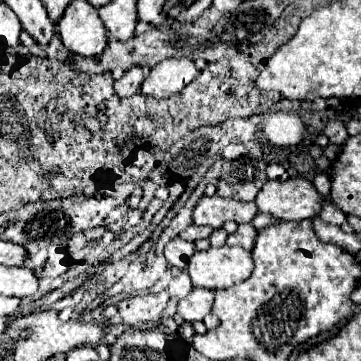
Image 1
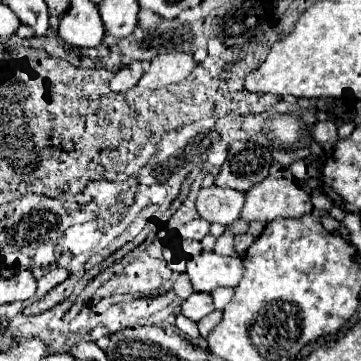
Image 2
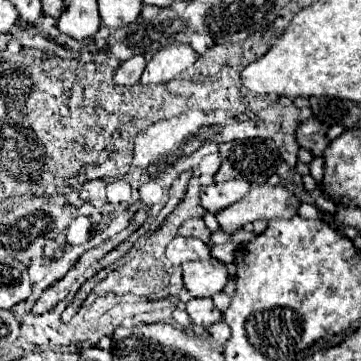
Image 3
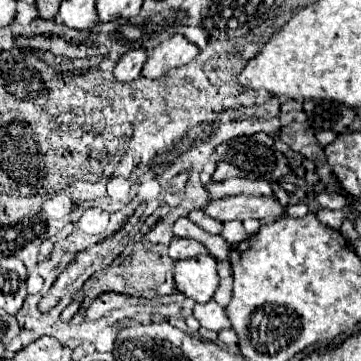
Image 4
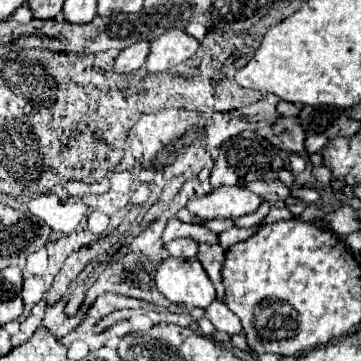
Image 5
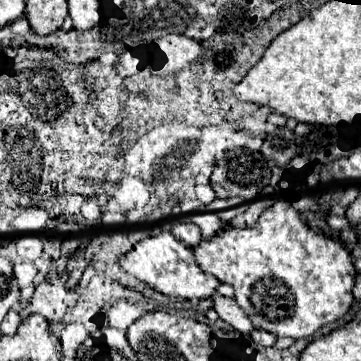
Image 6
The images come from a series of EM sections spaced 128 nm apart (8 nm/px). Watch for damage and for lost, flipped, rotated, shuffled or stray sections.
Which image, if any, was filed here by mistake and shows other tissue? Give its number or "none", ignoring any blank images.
none

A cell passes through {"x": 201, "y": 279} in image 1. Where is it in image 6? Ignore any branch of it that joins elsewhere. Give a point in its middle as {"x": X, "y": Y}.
{"x": 166, "y": 265}

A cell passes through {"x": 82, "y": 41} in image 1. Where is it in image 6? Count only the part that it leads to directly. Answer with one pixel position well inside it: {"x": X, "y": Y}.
{"x": 83, "y": 2}

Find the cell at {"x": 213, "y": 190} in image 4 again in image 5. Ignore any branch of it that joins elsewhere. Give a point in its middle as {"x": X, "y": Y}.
{"x": 274, "y": 191}

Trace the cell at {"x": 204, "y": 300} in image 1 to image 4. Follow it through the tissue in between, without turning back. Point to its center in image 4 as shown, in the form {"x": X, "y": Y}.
{"x": 213, "y": 317}

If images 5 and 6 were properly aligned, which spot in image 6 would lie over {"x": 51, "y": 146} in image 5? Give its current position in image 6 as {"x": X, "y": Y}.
{"x": 52, "y": 155}

